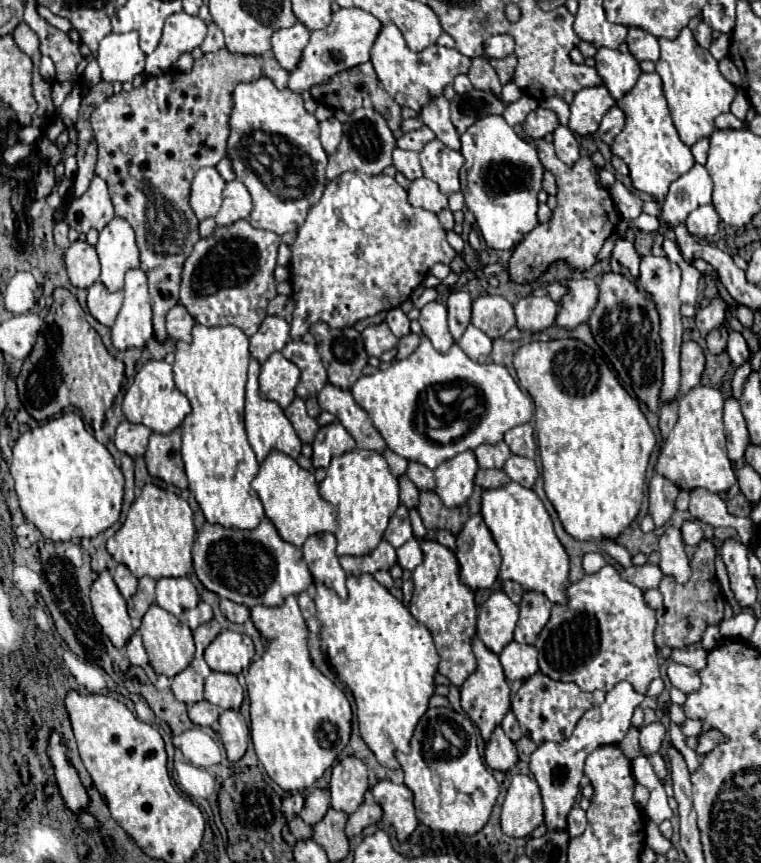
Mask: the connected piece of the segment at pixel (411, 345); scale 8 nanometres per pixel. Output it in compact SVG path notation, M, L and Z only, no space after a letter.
M406 334L404 338L400 338L400 342L398 342L398 360L402 360L402 358L406 358L408 354L412 354L414 350L416 350L416 346L420 344L420 336L416 336L416 334Z

